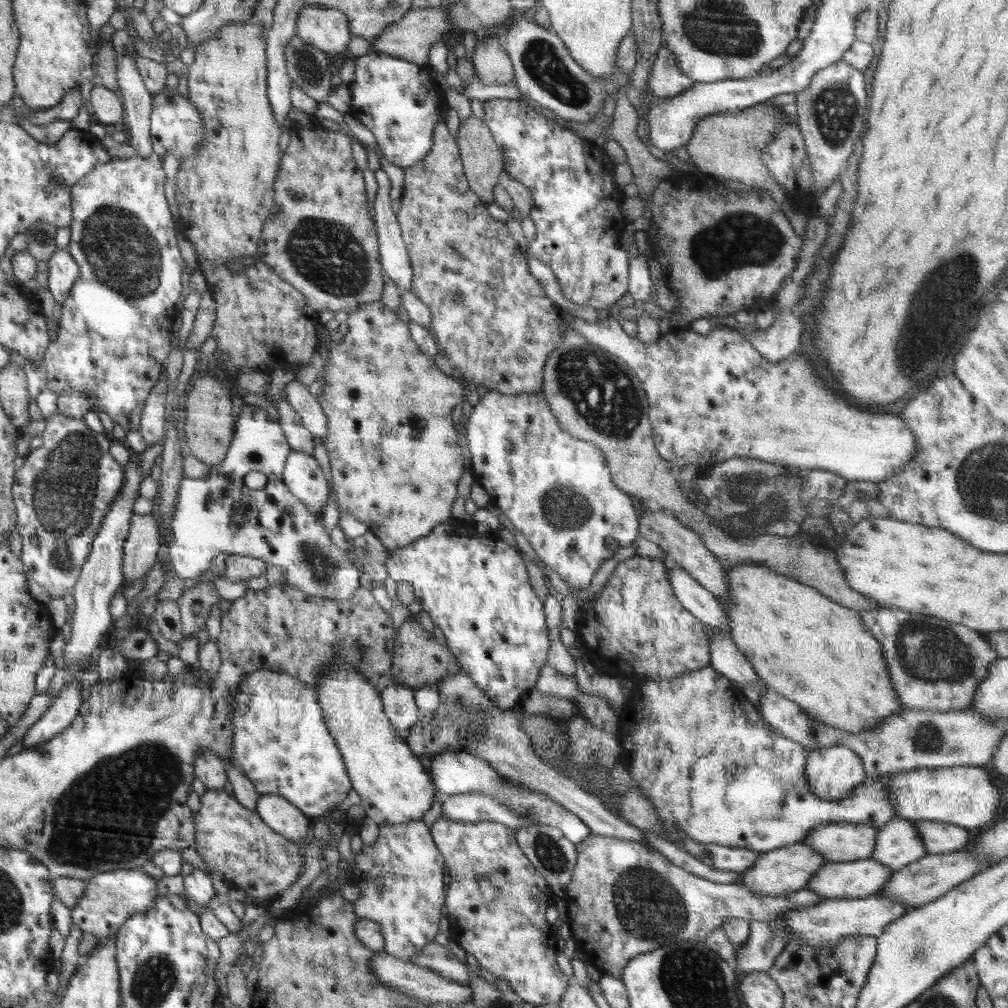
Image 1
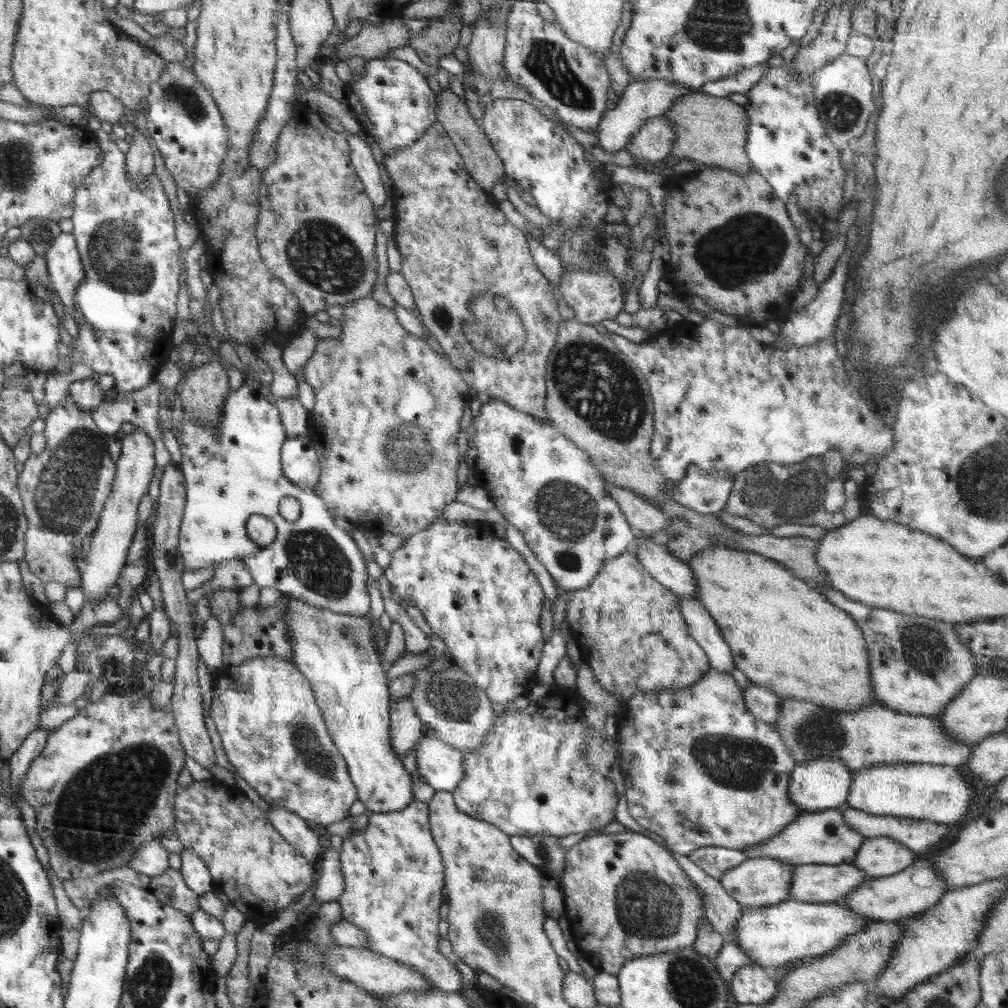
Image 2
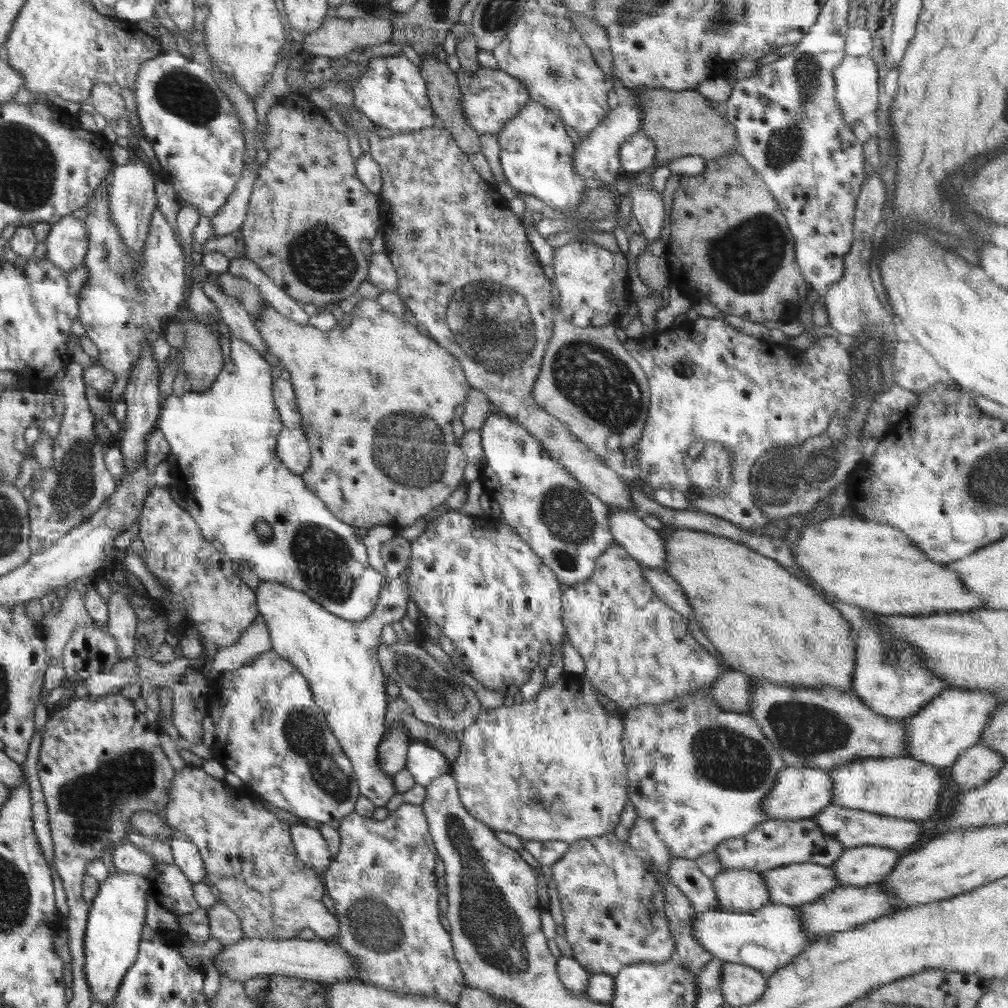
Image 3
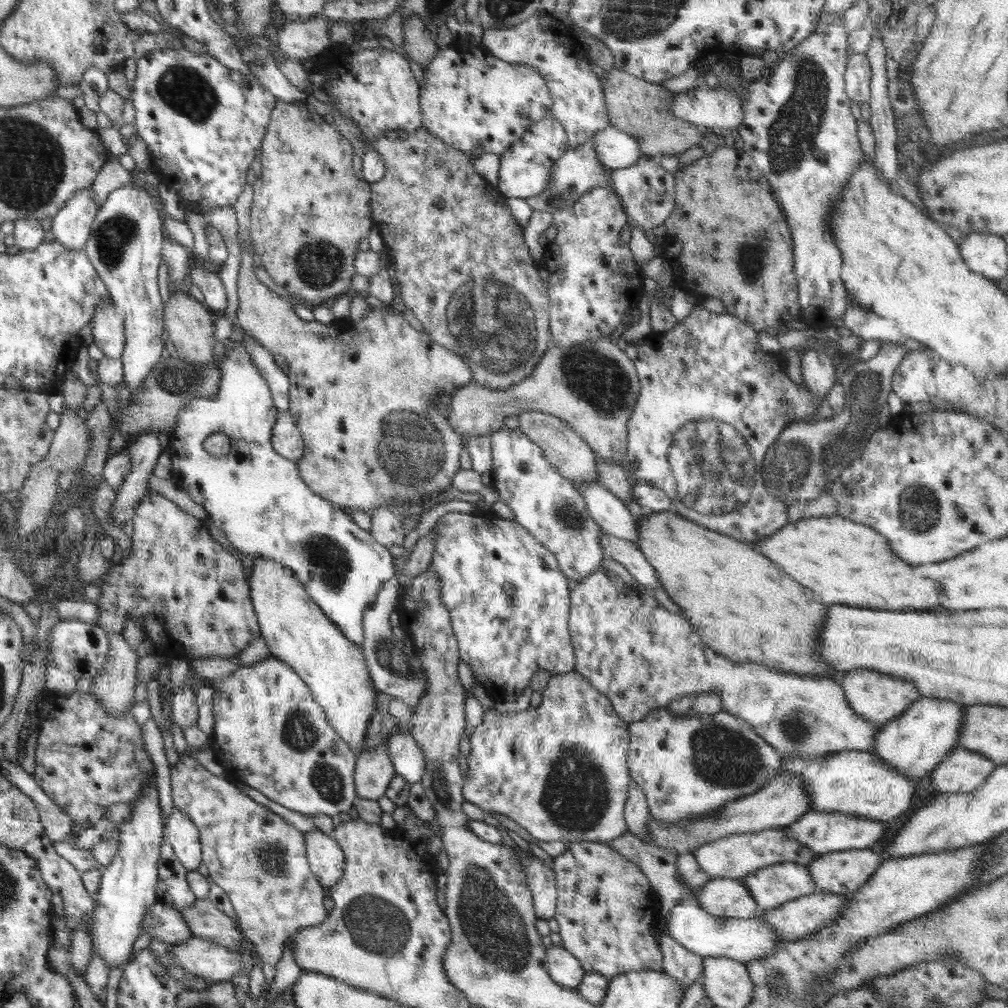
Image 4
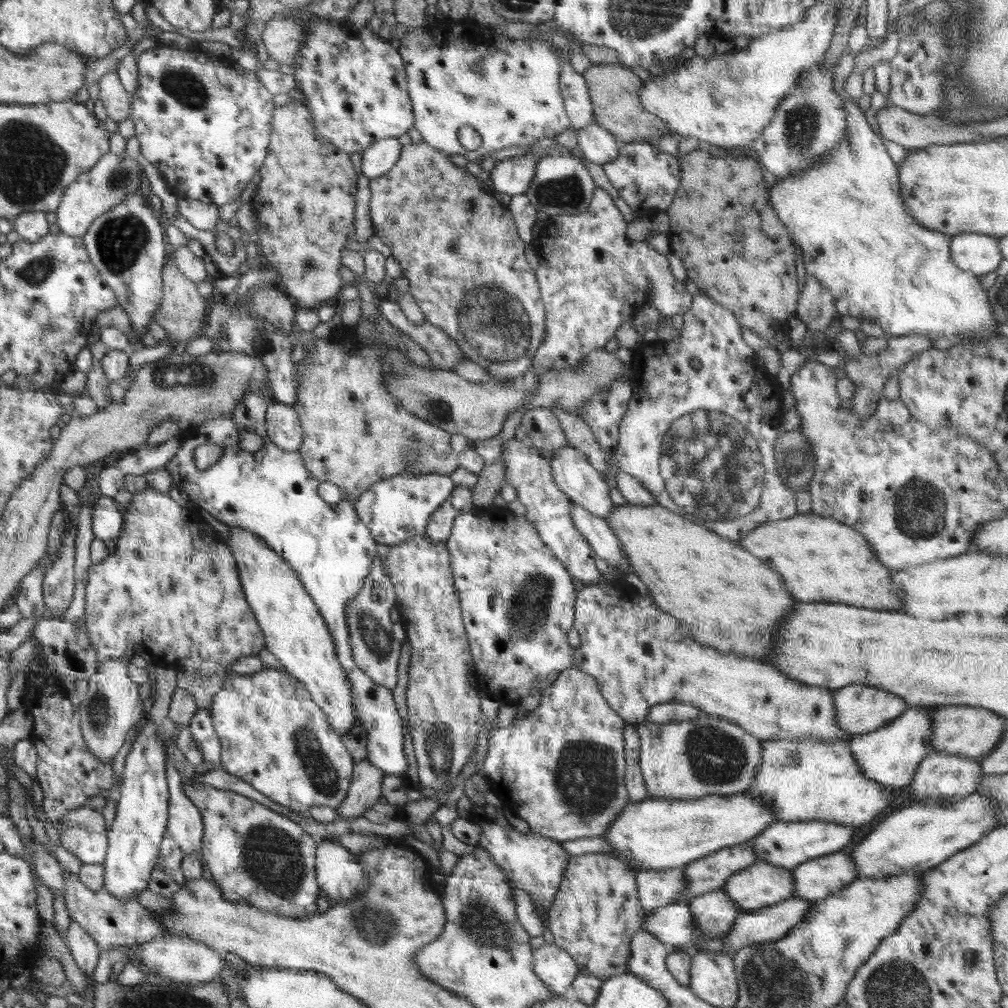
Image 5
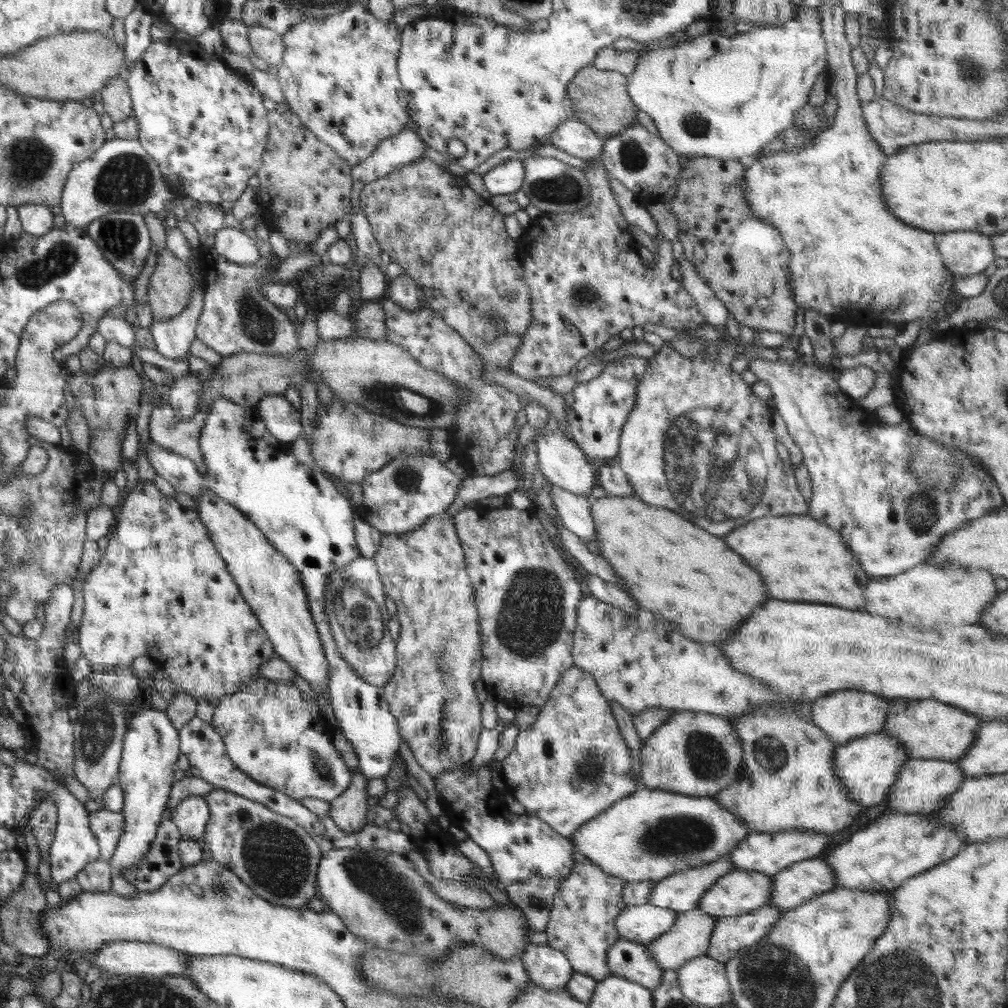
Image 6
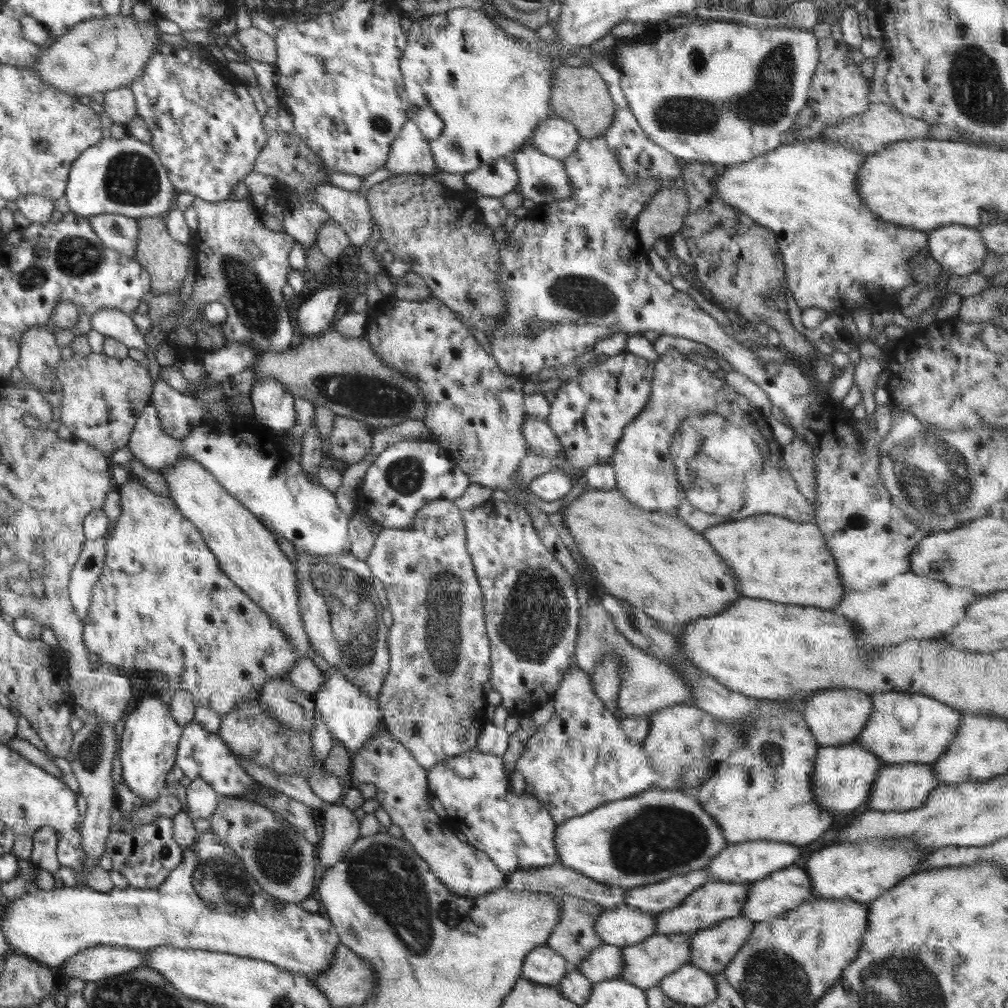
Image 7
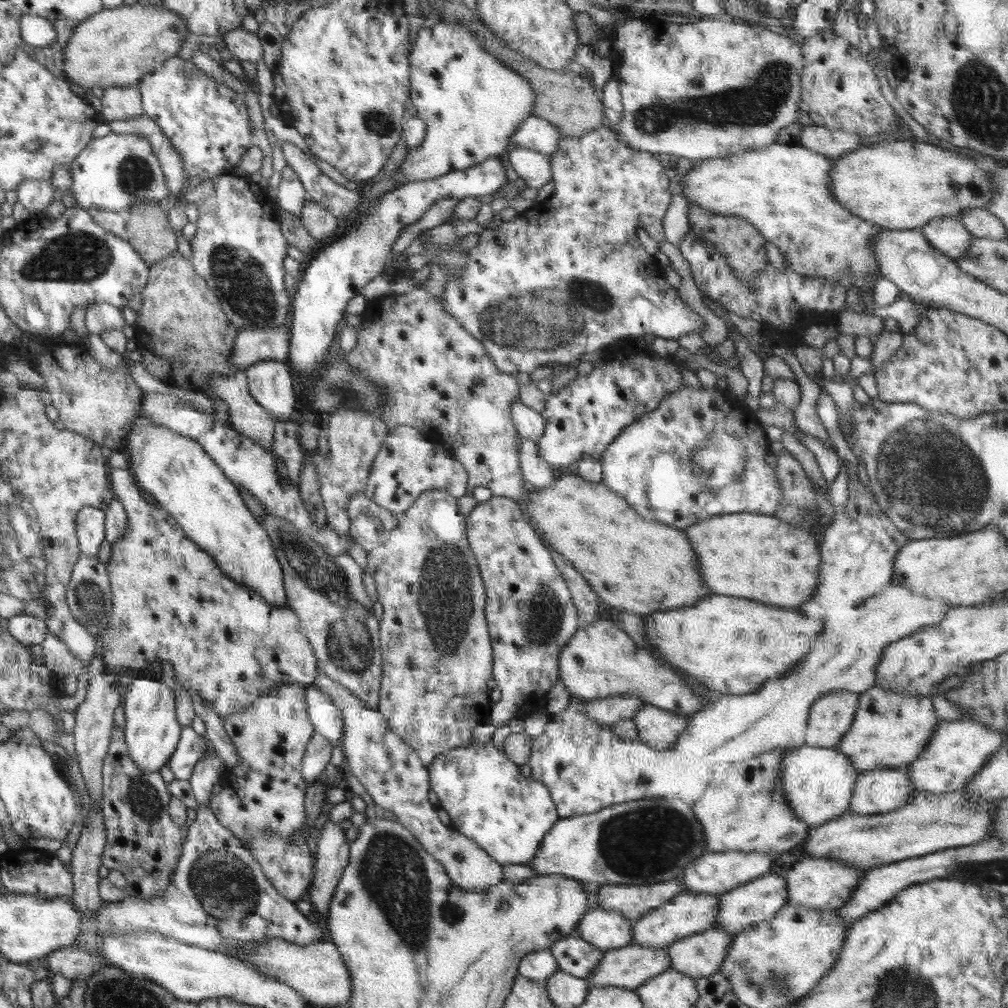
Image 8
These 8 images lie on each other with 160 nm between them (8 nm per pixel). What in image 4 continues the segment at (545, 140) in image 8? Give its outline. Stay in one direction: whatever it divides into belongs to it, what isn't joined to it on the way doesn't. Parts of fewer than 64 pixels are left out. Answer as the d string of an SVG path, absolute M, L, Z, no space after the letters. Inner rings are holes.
M608 126L598 130L591 141L598 160L610 170L632 166L642 157L637 140L618 128Z

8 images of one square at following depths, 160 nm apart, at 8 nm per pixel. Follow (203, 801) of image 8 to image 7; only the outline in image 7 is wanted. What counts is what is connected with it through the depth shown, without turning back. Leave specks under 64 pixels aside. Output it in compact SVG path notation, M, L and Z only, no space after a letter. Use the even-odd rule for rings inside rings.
M202 779L191 780L186 792L189 819L194 822L196 818L210 818L217 807L219 794Z

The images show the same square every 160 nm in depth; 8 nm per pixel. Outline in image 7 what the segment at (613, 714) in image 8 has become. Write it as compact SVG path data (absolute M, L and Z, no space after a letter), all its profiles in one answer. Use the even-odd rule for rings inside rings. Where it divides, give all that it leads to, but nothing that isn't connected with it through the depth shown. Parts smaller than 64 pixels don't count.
M589 605L579 609L580 634L575 646L576 666L586 673L593 671L593 668L601 661L604 653L612 653L621 662L621 683L619 698L616 701L616 717L621 720L623 717L648 717L657 710L674 705L689 704L691 699L691 688L687 680L683 678L681 668L672 667L648 652L644 652L632 644L618 628L615 627L614 618L604 610L601 605Z

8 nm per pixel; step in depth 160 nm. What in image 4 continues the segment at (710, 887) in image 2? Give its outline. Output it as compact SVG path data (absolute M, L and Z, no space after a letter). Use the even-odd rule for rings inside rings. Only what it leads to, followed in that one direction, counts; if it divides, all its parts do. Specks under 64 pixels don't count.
M628 830L618 838L607 841L607 843L610 844L616 852L619 852L620 855L625 856L626 860L630 860L636 867L642 869L643 874L647 876L647 881L658 894L664 913L669 912L676 903L682 900L697 900L701 888L691 888L691 886L687 886L687 884L679 878L676 868L678 854L674 850L646 844L639 838L636 838Z

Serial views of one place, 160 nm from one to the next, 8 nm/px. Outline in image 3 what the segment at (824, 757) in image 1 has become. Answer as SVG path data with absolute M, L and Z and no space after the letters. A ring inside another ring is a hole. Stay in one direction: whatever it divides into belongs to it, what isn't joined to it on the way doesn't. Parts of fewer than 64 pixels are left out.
M802 766L784 767L778 774L772 790L766 795L761 808L767 820L796 820L816 816L831 804L833 777L820 768Z

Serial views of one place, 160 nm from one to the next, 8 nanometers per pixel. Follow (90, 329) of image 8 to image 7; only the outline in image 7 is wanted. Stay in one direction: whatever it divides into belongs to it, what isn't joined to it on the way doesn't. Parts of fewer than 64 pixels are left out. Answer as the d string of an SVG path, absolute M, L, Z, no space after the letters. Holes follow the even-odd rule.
M105 308L98 311L92 318L92 330L105 334L125 344L128 348L137 348L146 352L148 344L145 333L139 329L129 313L118 309Z

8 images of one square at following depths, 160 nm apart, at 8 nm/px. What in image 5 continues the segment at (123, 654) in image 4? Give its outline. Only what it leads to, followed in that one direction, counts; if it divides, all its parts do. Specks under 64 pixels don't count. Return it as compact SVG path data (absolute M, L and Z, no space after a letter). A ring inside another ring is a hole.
M110 659L99 663L97 671L87 679L88 690L80 700L80 728L87 749L100 761L108 762L113 759L126 737L130 728L140 725L146 715L142 710L142 700L138 694L139 685L130 680L127 674L128 661Z

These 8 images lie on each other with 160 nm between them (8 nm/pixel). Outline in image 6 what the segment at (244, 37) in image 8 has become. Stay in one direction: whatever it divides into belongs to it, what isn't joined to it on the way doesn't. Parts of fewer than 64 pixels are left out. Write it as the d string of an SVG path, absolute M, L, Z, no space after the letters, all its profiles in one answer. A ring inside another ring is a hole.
M258 24L249 27L248 39L254 54L262 58L269 67L275 67L285 56L285 37L271 28Z

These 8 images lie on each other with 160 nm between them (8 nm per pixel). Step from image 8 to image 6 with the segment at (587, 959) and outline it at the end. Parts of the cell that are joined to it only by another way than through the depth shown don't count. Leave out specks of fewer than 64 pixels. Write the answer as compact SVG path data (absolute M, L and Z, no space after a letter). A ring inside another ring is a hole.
M625 939L610 946L606 965L612 975L626 978L651 990L662 983L664 976L660 965L652 959L648 946Z

